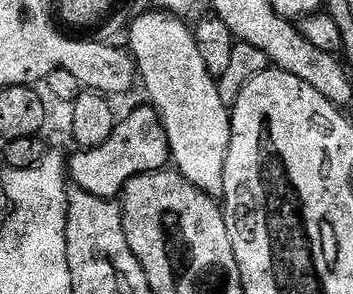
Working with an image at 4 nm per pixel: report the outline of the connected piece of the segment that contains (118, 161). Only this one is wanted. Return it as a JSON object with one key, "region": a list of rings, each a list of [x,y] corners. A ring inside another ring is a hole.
{"region":[[[145,106],[146,108],[134,108],[130,113],[127,114],[126,117],[119,119],[117,123],[114,125],[114,129],[112,130],[112,138],[108,138],[108,142],[104,142],[100,146],[96,146],[95,148],[83,148],[81,150],[75,151],[75,156],[72,155],[68,160],[68,176],[72,181],[74,188],[79,188],[80,190],[84,190],[90,194],[96,194],[98,198],[104,198],[105,200],[114,200],[115,198],[121,197],[122,188],[131,180],[132,178],[136,178],[140,174],[148,174],[149,172],[160,172],[163,171],[171,163],[172,157],[170,155],[170,143],[168,142],[168,134],[166,133],[166,127],[162,125],[162,119],[160,118],[160,114],[156,111],[152,106]]]}

